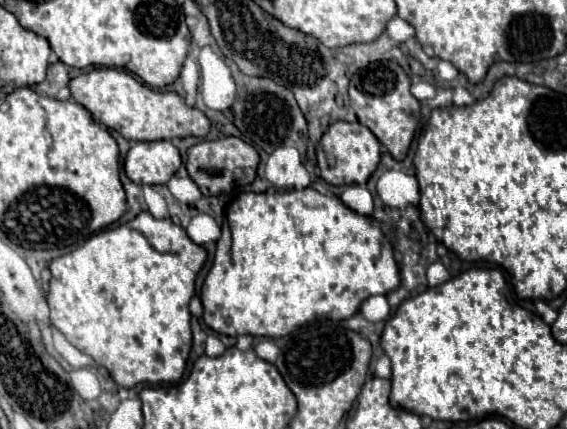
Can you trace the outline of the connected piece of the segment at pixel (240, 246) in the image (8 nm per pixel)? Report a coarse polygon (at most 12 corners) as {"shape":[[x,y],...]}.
{"shape":[[314,188],[242,192],[200,298],[280,338],[400,286],[380,222]]}

